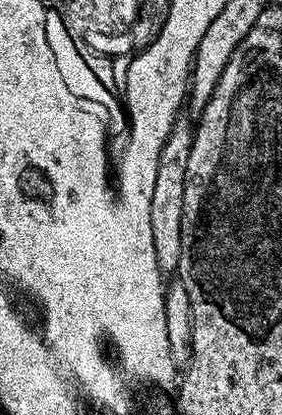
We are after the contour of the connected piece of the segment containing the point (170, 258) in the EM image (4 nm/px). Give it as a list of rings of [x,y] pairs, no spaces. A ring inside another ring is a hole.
[[[178,120],[171,128],[167,140],[163,144],[163,152],[159,152],[159,169],[155,172],[155,189],[151,195],[151,240],[155,244],[155,260],[162,275],[169,276],[176,271],[179,264],[179,252],[183,252],[183,184],[187,176],[187,159],[191,156],[194,127],[184,120]]]

